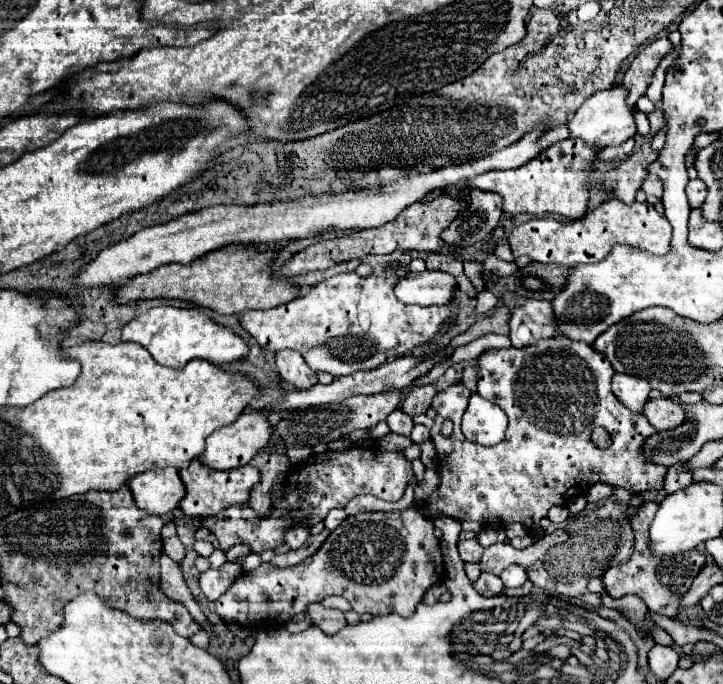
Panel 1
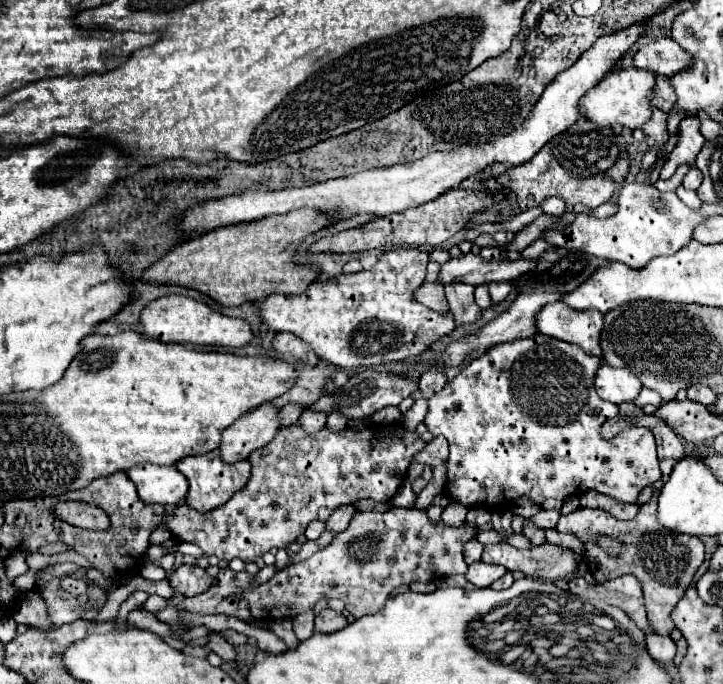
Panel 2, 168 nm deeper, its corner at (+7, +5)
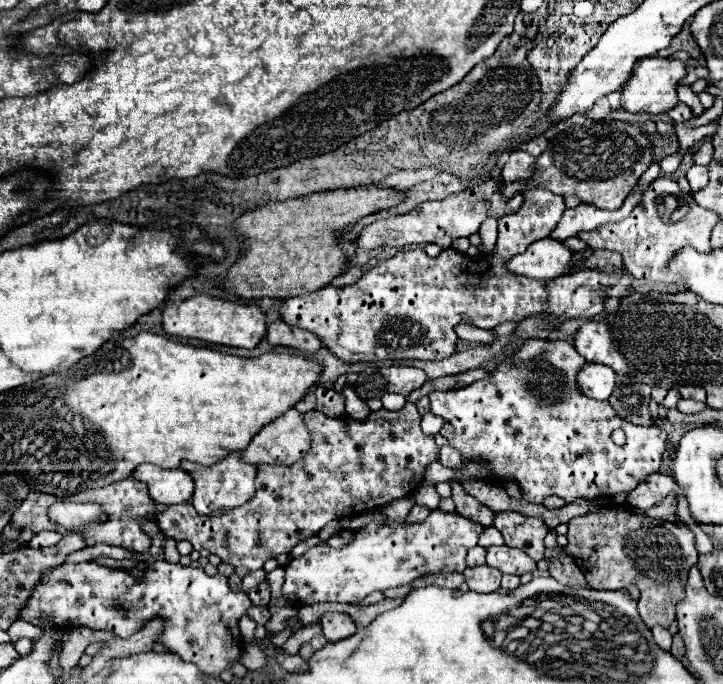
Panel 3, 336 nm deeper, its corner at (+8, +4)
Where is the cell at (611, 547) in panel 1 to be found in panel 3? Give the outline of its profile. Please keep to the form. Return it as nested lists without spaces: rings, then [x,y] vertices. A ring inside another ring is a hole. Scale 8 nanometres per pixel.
[[[491,546],[487,550],[487,564],[491,568],[501,570],[503,574],[517,574],[517,576],[525,572],[535,572],[537,568],[535,560],[525,556],[525,552],[507,546]]]

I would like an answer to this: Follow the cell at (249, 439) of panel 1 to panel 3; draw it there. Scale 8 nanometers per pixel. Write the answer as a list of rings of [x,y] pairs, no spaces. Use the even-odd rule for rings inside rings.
[[[295,408],[279,416],[273,424],[261,428],[251,444],[241,452],[249,464],[295,464],[307,456],[311,444],[309,430],[305,428],[303,414]]]

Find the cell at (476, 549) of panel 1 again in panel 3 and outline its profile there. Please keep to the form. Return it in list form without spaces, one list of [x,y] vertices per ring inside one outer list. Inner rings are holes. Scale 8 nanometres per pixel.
[[[481,546],[471,548],[469,554],[467,554],[467,566],[473,568],[473,566],[481,566],[481,564],[485,564],[485,554],[487,554],[487,550],[481,548]]]

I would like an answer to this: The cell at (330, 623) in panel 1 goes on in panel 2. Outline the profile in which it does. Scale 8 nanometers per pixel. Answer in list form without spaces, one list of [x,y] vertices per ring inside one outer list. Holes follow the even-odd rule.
[[[322,609],[318,615],[316,615],[316,625],[314,625],[314,631],[318,633],[334,633],[342,627],[346,627],[346,617],[334,609]]]

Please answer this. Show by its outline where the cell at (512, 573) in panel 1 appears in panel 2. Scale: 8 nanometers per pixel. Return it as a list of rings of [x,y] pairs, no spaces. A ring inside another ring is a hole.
[[[482,561],[478,563],[472,563],[466,571],[466,579],[470,583],[474,583],[476,587],[488,587],[490,583],[494,583],[496,579],[500,579],[502,575],[506,573],[504,567],[498,567],[498,565],[486,565]]]

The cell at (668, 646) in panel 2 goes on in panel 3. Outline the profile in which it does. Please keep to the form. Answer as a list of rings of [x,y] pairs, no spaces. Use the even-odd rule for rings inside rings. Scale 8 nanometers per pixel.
[[[655,626],[651,632],[653,632],[655,642],[661,644],[661,648],[665,648],[665,650],[671,648],[671,634],[669,634],[667,628],[663,628],[663,626]]]

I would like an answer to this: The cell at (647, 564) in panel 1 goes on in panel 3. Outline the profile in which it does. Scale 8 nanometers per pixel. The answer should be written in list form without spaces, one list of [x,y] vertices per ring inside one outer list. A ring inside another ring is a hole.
[[[623,506],[623,510],[603,508],[597,512],[575,516],[569,520],[567,526],[569,526],[569,532],[567,532],[569,544],[565,546],[565,550],[579,564],[581,572],[585,574],[587,584],[591,588],[605,588],[605,590],[629,588],[629,586],[639,588],[639,594],[641,594],[639,596],[639,614],[641,614],[643,622],[649,628],[653,628],[655,624],[669,628],[669,624],[675,620],[675,606],[677,606],[677,602],[683,600],[687,572],[691,566],[697,564],[697,558],[699,558],[699,554],[695,550],[695,534],[685,526],[643,516],[641,510],[631,508],[631,506]]]

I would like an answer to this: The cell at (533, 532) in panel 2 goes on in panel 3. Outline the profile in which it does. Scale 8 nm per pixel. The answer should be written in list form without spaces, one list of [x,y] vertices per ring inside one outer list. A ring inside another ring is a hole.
[[[497,512],[493,514],[491,526],[495,526],[503,534],[509,548],[521,548],[537,562],[543,558],[543,540],[549,528],[541,518],[529,518],[519,512]]]

